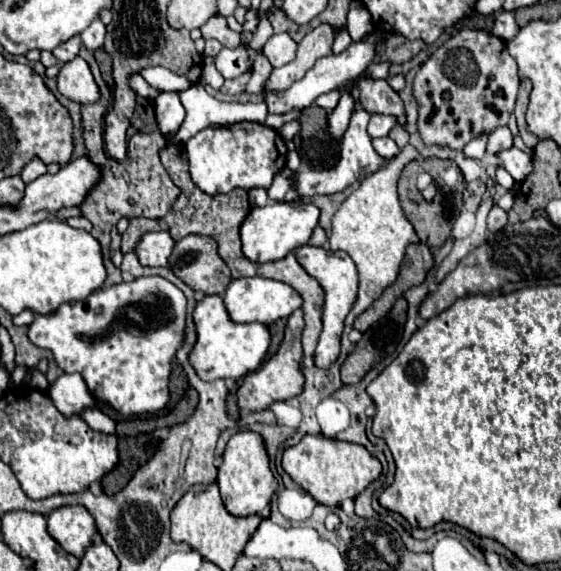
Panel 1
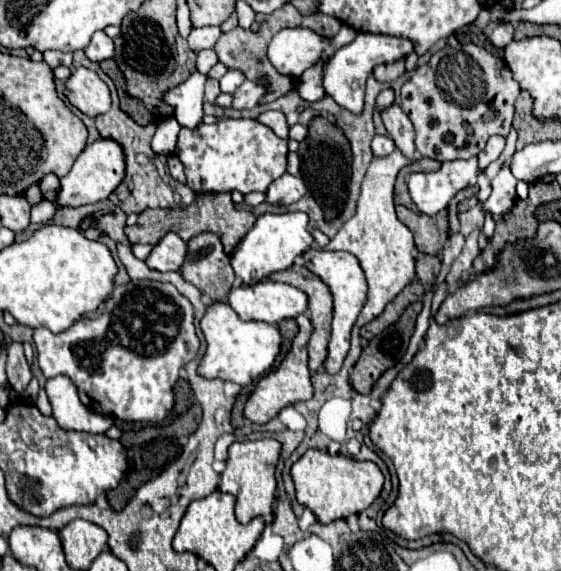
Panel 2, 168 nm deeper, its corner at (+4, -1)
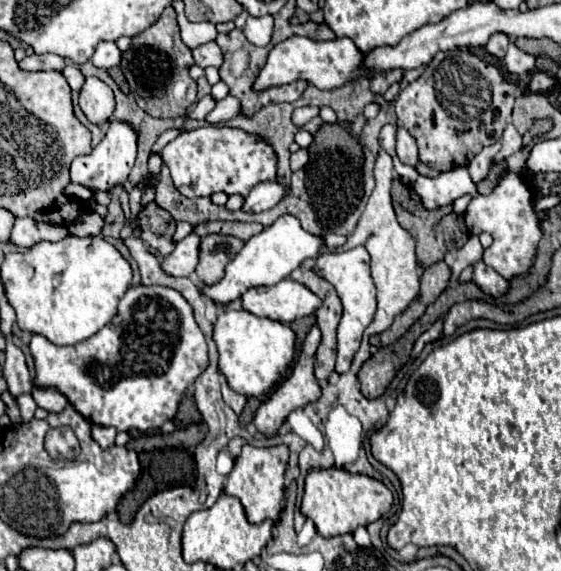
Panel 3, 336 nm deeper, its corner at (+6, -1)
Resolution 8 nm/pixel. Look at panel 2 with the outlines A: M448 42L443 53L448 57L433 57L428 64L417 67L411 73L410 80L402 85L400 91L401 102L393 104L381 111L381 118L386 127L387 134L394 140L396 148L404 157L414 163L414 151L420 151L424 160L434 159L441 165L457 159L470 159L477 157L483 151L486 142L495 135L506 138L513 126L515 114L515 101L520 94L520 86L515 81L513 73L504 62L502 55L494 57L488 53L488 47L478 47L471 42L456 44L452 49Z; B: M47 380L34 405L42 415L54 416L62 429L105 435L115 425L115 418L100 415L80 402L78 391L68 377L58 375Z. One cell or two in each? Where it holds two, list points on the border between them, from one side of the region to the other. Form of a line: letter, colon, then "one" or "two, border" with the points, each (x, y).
A: two, border (398, 106), (412, 124), (414, 146), (417, 149)
B: two, border (44, 388), (43, 390), (53, 415)

